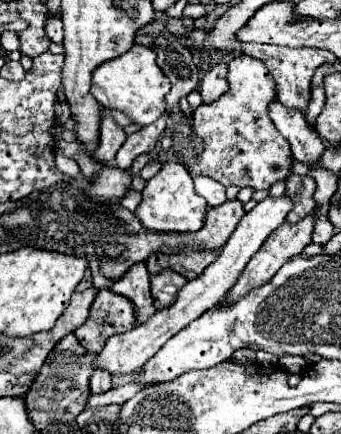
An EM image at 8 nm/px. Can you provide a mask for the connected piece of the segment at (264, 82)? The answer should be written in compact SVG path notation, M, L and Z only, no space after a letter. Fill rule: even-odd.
M238 55L228 63L230 89L214 103L200 105L194 111L192 133L188 147L178 151L176 157L186 165L192 177L206 175L222 185L270 189L274 183L284 181L290 171L290 143L274 127L266 105L276 99L274 79L268 75L260 59ZM202 141L202 153L196 153L196 143Z

